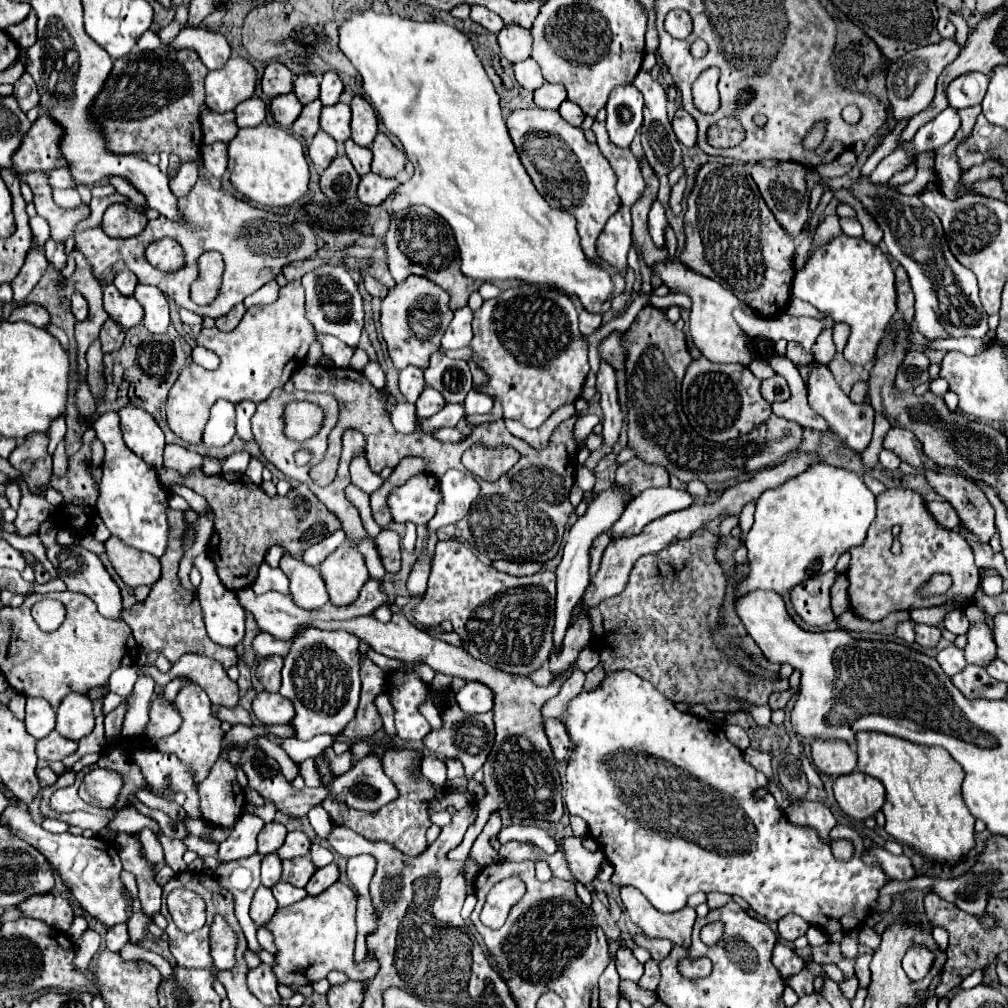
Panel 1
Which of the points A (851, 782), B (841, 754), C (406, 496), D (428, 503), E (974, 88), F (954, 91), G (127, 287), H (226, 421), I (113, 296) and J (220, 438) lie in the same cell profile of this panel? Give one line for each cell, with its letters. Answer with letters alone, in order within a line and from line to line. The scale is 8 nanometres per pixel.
A
B
C D
E F
G
H J
I

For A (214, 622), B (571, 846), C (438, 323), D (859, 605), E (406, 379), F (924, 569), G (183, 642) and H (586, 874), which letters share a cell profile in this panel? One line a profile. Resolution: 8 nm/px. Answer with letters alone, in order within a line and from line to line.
A
B H
C
D F
E
G

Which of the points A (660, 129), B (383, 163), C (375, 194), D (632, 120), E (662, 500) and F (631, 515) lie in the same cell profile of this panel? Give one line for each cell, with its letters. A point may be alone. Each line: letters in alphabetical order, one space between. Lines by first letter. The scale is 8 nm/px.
A
B
C
D
E F

